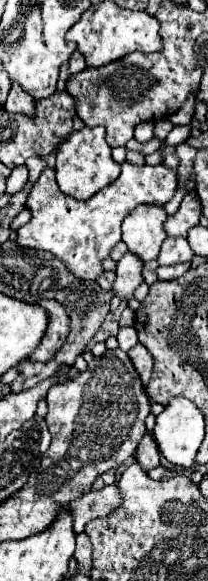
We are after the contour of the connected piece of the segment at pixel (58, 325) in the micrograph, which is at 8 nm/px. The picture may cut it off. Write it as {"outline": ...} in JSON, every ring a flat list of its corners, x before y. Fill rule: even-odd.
{"outline":[[42,299,42,301,38,301,38,305,48,313,48,327,46,327,42,341,30,355,30,361,48,361,58,351,58,345,62,345,62,341,66,341,66,333,70,333,70,325,68,325,68,315,64,313,64,309,58,301]]}

